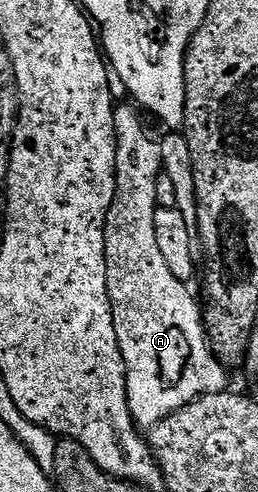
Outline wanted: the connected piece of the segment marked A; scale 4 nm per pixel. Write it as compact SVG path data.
M132 103L120 104L111 112L111 125L117 135L117 189L113 192L113 201L110 204L108 201L103 212L103 278L107 282L107 294L113 311L115 338L125 363L129 409L138 429L148 430L192 400L226 391L230 387L230 373L209 349L203 308L198 297L196 300L189 293L190 285L186 281L171 274L155 239L155 214L159 207L157 180L163 175L160 143L149 137L141 121L142 113Z

